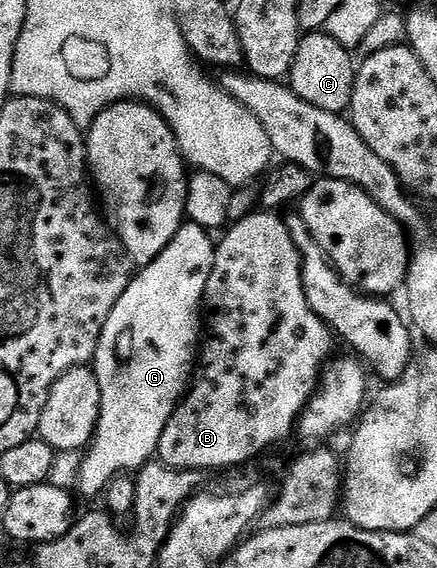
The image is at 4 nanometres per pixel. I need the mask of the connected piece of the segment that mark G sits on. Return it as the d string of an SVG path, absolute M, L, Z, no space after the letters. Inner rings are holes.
M182 223L167 249L130 278L123 297L119 297L115 309L111 309L111 317L107 317L107 325L103 325L91 364L99 381L101 412L93 442L81 461L76 486L78 492L100 496L116 475L136 473L157 455L159 437L163 437L163 429L181 402L195 370L195 356L199 351L197 330L200 332L203 327L203 300L217 252L212 237L199 224Z

